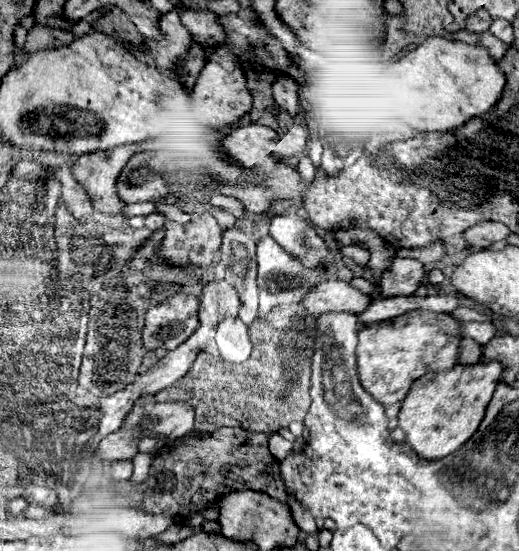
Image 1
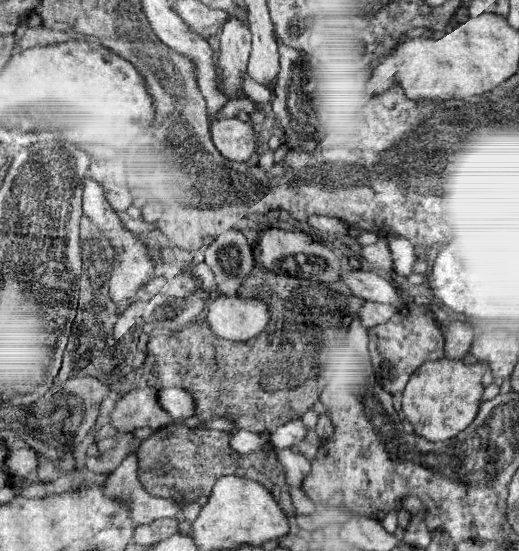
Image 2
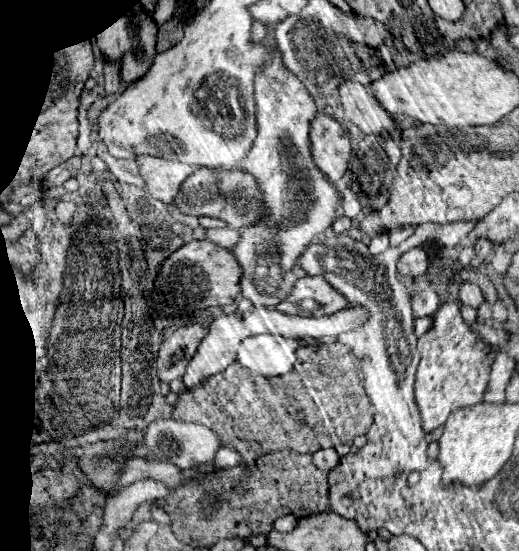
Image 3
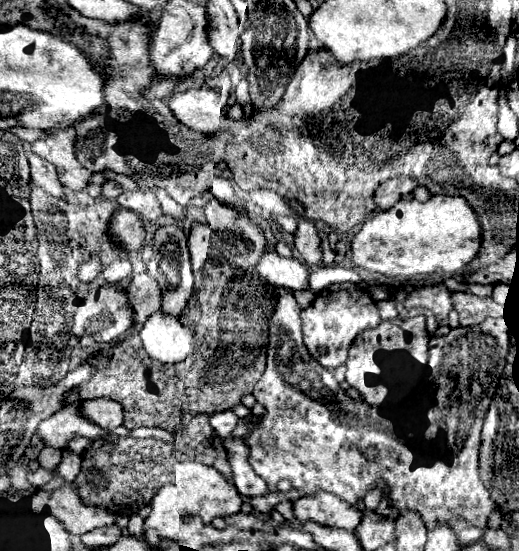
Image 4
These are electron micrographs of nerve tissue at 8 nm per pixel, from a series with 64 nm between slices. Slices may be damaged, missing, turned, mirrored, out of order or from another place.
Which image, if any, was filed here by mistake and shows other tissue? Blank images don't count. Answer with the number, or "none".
none

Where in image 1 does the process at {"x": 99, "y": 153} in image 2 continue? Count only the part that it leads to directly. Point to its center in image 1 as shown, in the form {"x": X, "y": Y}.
{"x": 46, "y": 159}

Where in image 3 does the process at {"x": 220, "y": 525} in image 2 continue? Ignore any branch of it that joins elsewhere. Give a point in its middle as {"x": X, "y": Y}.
{"x": 323, "y": 542}

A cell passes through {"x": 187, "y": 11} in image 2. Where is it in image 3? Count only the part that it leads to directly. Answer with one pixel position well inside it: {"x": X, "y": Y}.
{"x": 283, "y": 2}

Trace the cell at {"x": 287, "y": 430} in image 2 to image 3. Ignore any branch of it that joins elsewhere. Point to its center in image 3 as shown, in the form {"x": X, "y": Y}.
{"x": 326, "y": 459}

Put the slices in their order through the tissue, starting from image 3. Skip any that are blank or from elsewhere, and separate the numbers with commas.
3, 1, 4, 2

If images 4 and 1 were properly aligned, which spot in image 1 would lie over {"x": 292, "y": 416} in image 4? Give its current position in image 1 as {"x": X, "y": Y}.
{"x": 339, "y": 448}

